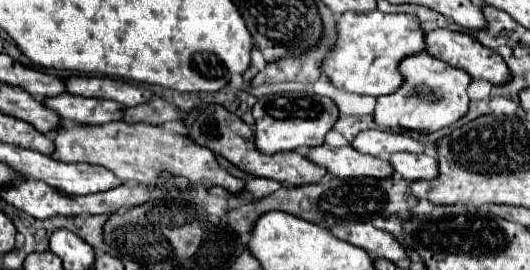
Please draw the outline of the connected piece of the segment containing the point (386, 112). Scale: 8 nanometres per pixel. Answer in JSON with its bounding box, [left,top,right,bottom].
[373,53,471,131]

